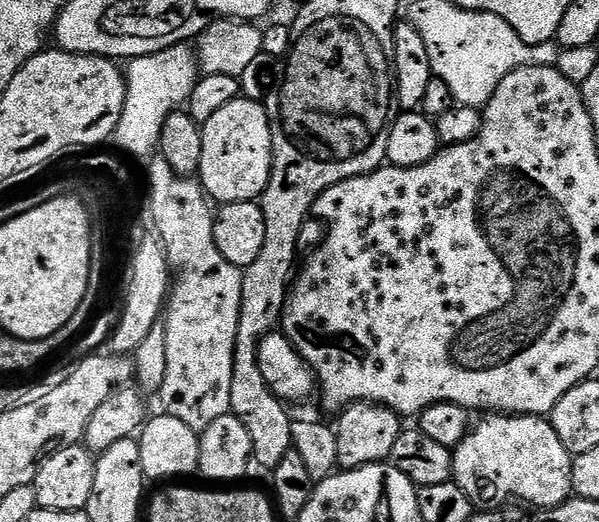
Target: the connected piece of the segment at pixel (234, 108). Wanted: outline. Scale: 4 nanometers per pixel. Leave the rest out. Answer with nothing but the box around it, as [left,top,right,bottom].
[198,95,273,205]

